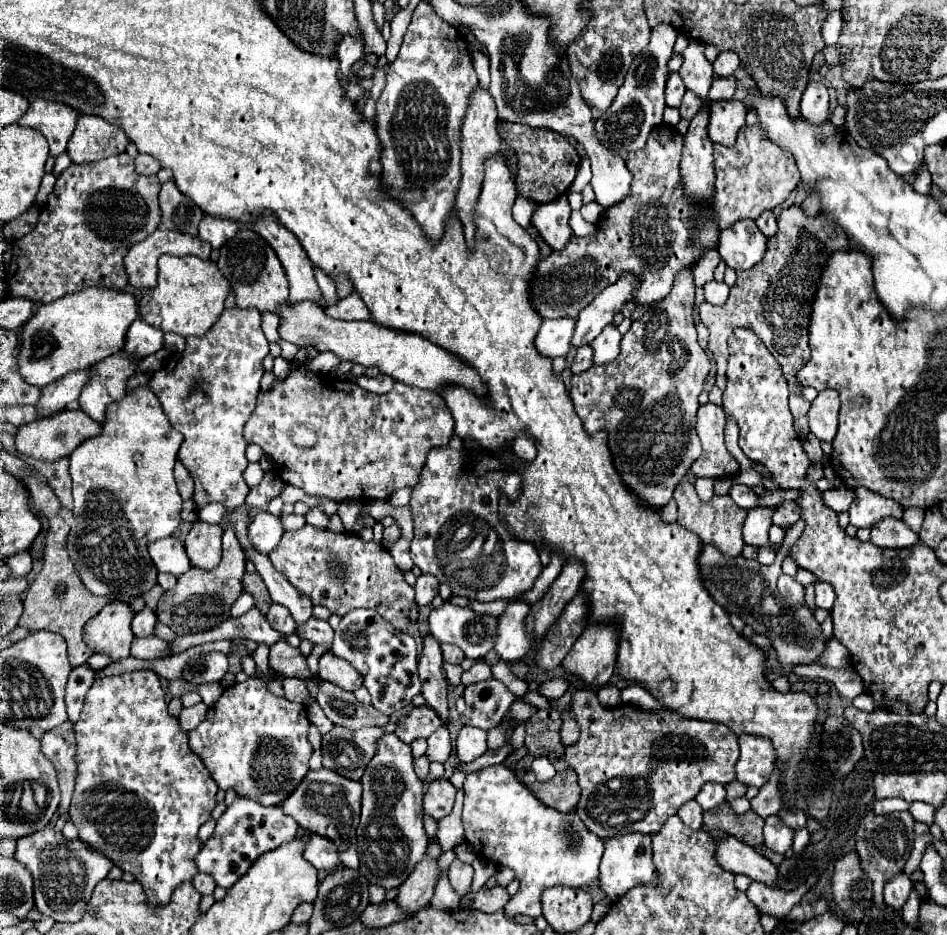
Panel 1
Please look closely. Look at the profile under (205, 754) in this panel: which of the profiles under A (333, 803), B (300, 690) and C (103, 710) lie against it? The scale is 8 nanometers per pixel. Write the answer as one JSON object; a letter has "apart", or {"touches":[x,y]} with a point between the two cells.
{"A":{"touches":[295,788]},"B":{"touches":[295,701]},"C":{"touches":[201,761]}}

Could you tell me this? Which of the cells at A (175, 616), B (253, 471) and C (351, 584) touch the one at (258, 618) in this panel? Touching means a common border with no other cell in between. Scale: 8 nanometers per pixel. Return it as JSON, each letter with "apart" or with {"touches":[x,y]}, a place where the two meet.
{"A":{"touches":[203,631]},"B":"apart","C":"apart"}

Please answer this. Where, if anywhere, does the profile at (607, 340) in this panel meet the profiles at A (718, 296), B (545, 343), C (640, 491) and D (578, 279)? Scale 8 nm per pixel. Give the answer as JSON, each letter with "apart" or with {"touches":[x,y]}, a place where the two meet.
{"A":"apart","B":"apart","C":{"touches":[615,358]},"D":"apart"}

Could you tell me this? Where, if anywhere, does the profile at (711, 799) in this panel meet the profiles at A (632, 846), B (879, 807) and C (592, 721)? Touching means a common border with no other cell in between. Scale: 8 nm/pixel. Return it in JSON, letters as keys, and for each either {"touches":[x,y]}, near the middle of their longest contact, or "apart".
{"A":"apart","B":"apart","C":{"touches":[708,781]}}

